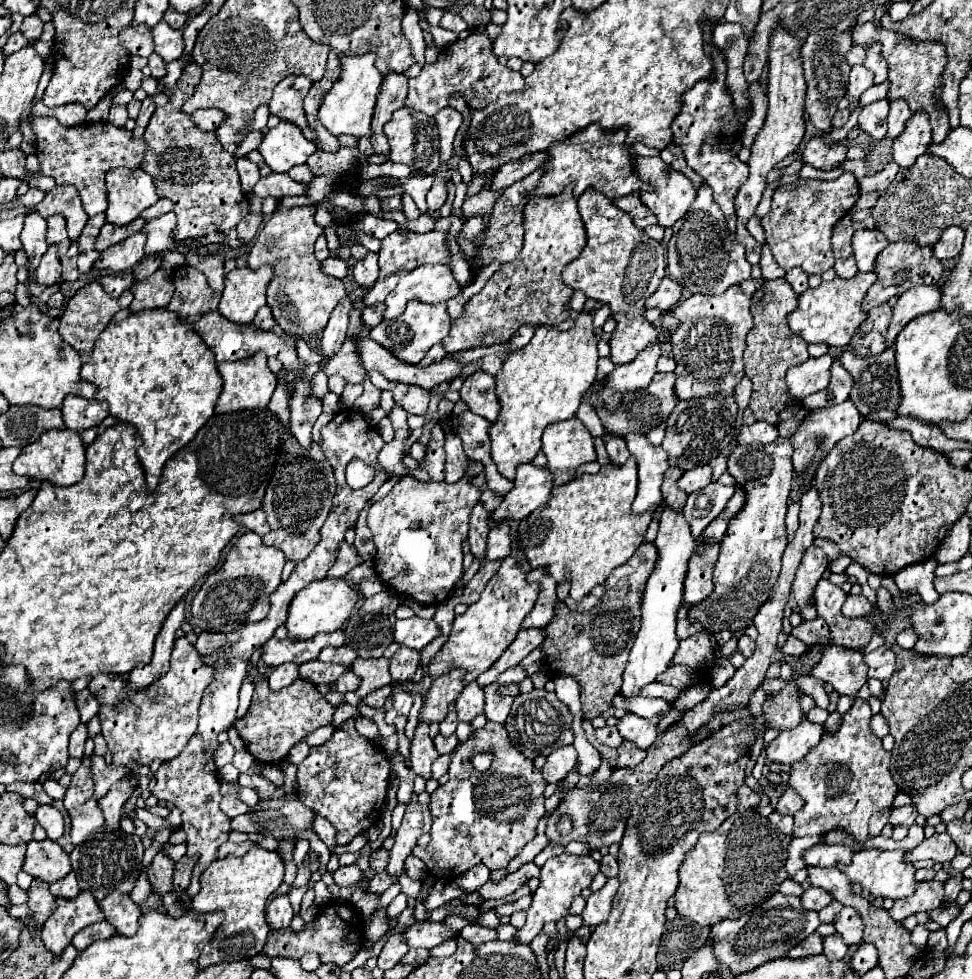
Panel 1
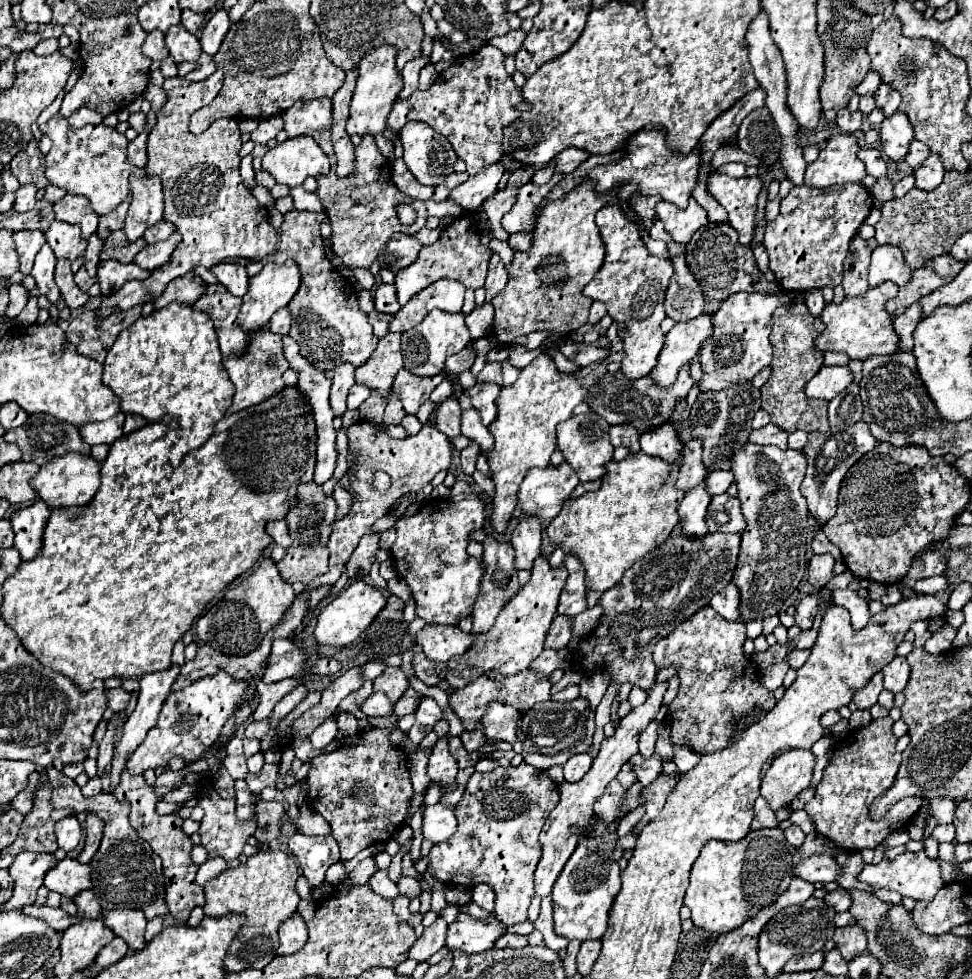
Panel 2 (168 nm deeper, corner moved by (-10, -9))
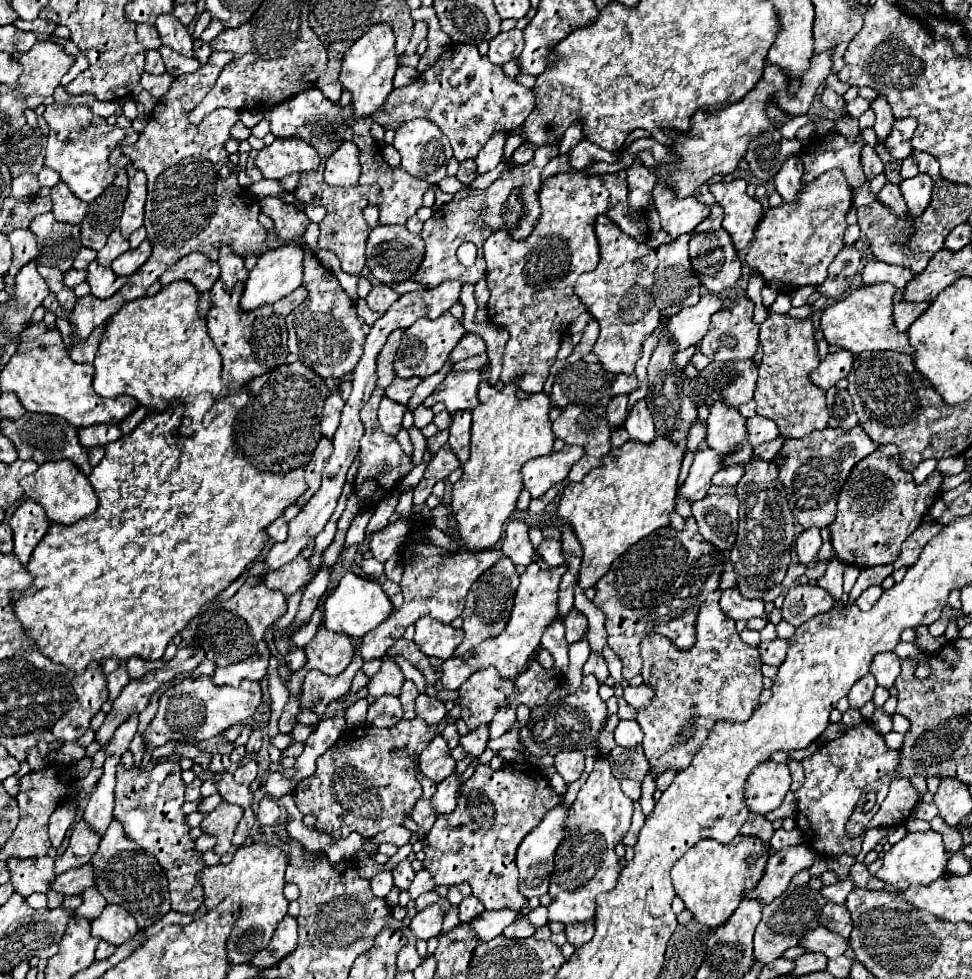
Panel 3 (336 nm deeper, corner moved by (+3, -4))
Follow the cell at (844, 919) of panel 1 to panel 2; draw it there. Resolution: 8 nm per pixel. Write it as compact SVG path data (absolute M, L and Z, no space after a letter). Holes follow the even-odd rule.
M858 923L848 927L838 927L834 933L834 943L836 949L842 953L842 957L852 961L854 957L866 951L866 931Z

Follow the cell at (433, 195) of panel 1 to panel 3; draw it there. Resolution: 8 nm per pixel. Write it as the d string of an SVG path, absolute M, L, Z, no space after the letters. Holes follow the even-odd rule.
M499 128L497 132L493 132L493 136L489 138L489 142L483 146L483 150L479 152L479 156L475 158L479 174L485 174L485 172L493 170L503 160L505 140L507 140L507 132L503 128Z

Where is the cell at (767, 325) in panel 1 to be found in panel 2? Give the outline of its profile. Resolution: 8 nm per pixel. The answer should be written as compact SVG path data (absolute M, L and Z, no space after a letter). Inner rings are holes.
M792 301L790 305L780 305L772 315L770 343L774 355L770 363L770 377L760 387L760 401L762 401L762 409L770 415L772 423L784 429L786 433L794 433L800 429L808 433L830 429L826 419L828 403L820 399L808 399L804 395L806 381L810 381L822 367L822 351L814 347L814 339L822 331L824 331L824 323L808 311L806 303Z

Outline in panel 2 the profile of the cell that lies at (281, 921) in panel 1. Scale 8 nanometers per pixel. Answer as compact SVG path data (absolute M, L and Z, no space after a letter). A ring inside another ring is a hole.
M294 913L292 917L288 917L280 927L278 927L278 935L280 935L280 947L278 947L278 955L292 955L296 951L300 951L308 939L308 931L306 931L306 923L300 917L300 913Z

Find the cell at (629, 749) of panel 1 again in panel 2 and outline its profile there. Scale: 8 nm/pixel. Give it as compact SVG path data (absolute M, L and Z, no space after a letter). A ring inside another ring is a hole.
M634 755L632 757L632 765L634 765L634 773L636 773L636 777L638 777L638 781L642 785L648 785L662 771L660 755L654 755L650 759L644 759L640 755Z

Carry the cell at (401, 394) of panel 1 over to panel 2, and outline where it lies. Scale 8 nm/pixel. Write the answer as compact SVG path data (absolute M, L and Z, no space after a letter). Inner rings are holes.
M400 369L392 383L392 393L398 395L408 415L416 415L420 405L430 397L434 387L439 385L442 379L444 379L443 374L434 377L414 377L414 374L406 369Z

